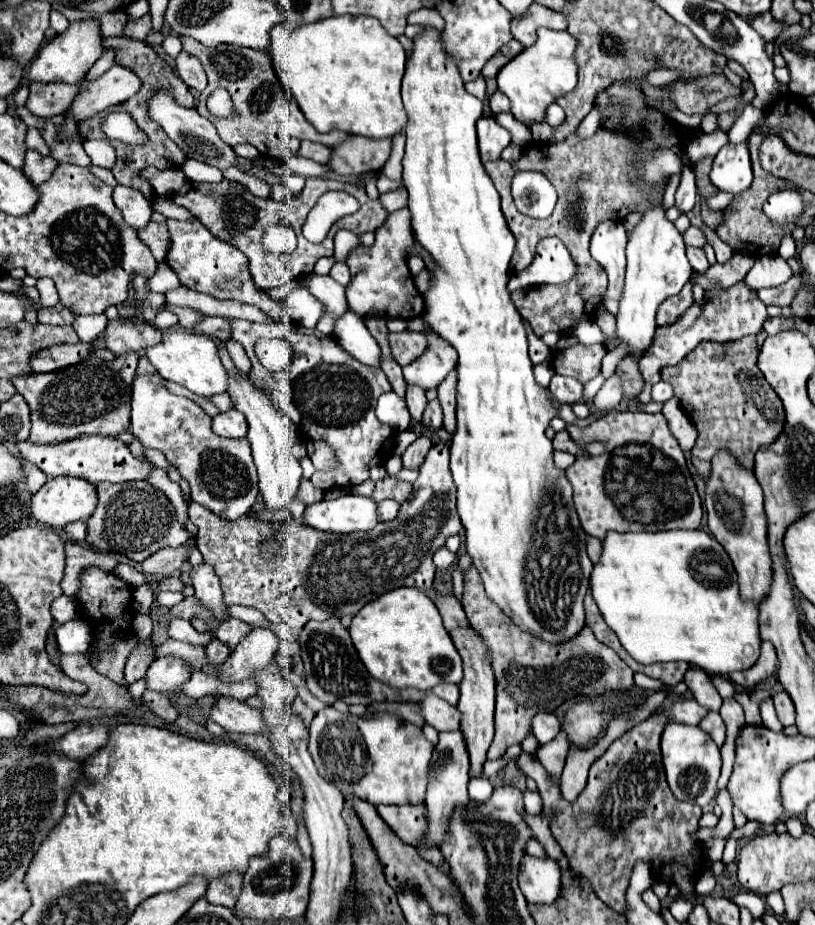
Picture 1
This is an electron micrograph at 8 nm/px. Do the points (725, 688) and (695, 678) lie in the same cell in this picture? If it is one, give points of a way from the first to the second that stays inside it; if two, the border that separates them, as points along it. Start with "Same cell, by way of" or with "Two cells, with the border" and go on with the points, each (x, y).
Two cells, with the border (711, 676), (712, 681), (715, 683), (716, 689), (718, 690), (718, 693), (723, 697), (723, 700)

